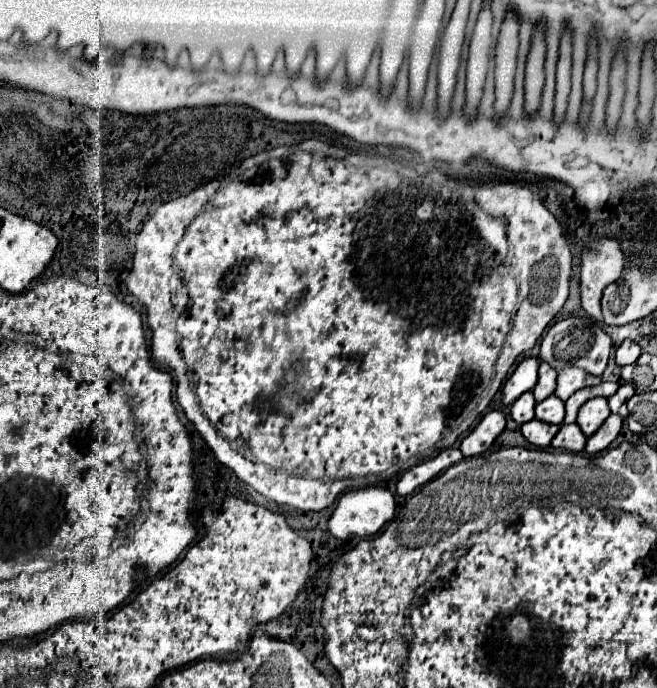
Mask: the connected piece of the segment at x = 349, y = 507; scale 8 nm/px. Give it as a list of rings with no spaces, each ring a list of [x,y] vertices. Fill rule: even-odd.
[[[367,487],[357,491],[347,491],[341,495],[335,511],[329,517],[329,533],[337,539],[347,539],[351,535],[355,537],[369,537],[375,535],[385,523],[389,523],[395,517],[395,499],[389,489],[383,487]]]

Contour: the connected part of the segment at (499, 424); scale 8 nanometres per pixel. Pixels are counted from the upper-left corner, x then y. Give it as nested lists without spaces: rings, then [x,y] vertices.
[[[489,411],[481,423],[461,441],[461,453],[463,457],[475,457],[485,453],[493,441],[501,435],[505,429],[505,413],[503,411]]]

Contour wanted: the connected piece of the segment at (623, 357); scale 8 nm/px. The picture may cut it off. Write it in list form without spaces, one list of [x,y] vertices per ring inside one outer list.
[[[623,341],[615,351],[615,359],[617,359],[619,367],[635,363],[639,359],[639,355],[641,355],[641,347],[637,343],[633,343],[633,341]]]

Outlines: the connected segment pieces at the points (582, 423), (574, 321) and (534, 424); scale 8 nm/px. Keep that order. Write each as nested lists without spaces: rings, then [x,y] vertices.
[[[589,399],[579,409],[577,425],[581,427],[585,437],[591,437],[609,415],[611,415],[611,411],[609,411],[609,405],[607,405],[607,399]]]
[[[567,317],[549,327],[541,341],[541,359],[549,363],[553,369],[563,371],[567,367],[579,367],[591,375],[601,375],[607,367],[607,359],[611,353],[609,335],[589,317]]]
[[[533,419],[529,423],[525,423],[521,427],[521,433],[523,437],[535,445],[535,447],[541,447],[541,449],[547,449],[551,445],[551,439],[557,435],[559,431],[559,425],[551,425],[551,423],[543,423],[539,419]]]

